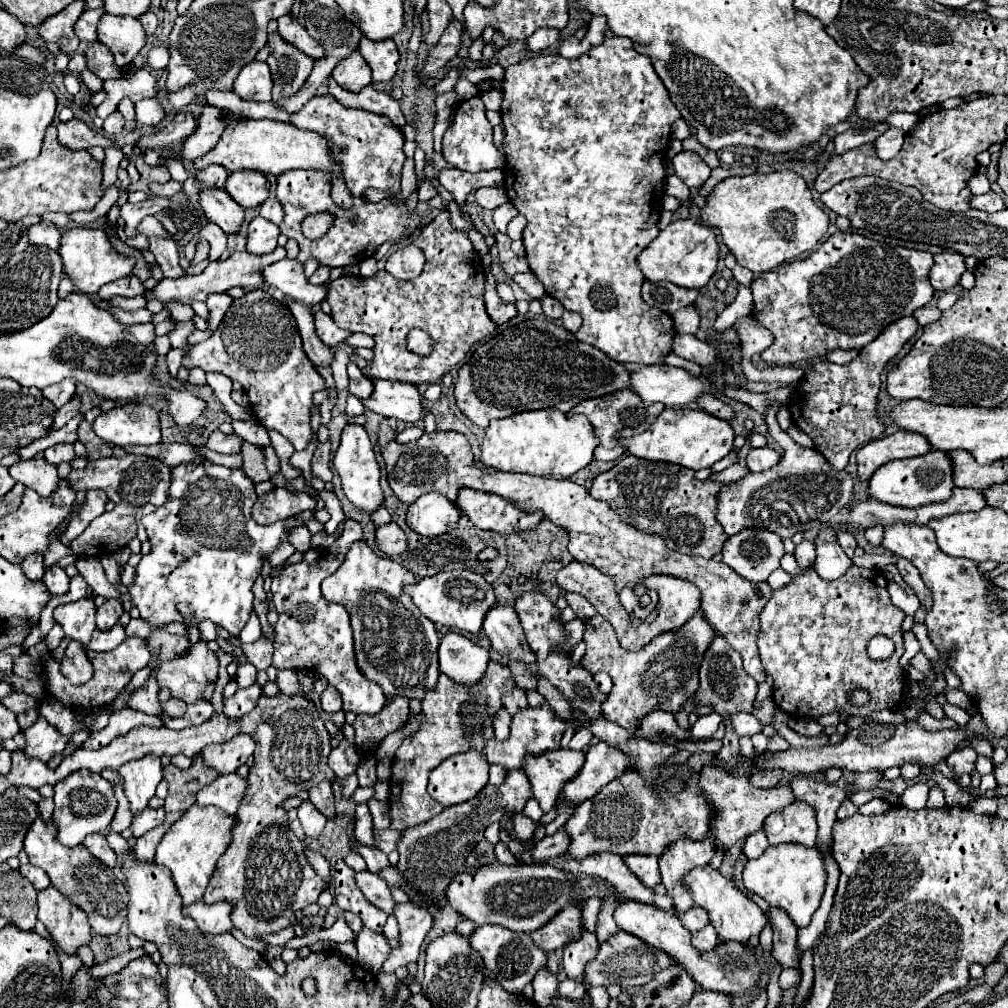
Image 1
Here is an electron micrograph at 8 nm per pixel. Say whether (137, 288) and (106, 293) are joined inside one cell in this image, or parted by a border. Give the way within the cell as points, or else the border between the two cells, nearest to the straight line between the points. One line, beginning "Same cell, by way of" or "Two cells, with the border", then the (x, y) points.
Same cell, by way of (136, 290), (115, 291)

